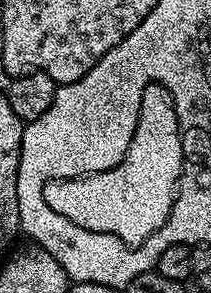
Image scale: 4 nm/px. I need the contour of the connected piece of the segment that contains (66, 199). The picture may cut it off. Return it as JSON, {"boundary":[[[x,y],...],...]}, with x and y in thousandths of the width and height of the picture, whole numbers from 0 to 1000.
{"boundary":[[[697,290],[673,311],[664,375],[640,386],[645,430],[626,440],[626,471],[588,509],[588,539],[479,590],[422,590],[408,604],[261,604],[209,631],[218,706],[370,775],[408,775],[431,795],[559,802],[602,836],[682,836],[768,761],[796,754],[815,689],[834,669],[834,638],[853,628],[853,584],[872,573],[872,519],[853,471],[853,423],[825,365],[825,338],[777,290]]]}

